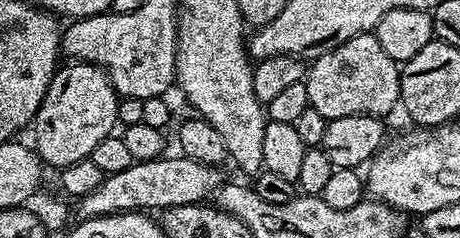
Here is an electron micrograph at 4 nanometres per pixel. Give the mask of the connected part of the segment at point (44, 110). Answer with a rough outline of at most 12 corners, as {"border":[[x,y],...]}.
{"border":[[59,65],[32,123],[47,167],[88,158],[119,125],[106,71]]}

